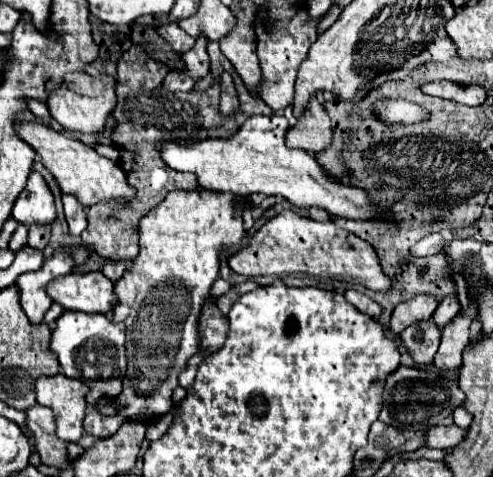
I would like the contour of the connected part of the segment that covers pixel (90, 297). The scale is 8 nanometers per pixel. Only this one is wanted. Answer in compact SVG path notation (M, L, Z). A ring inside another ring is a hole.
M71 273L47 285L49 297L65 309L109 313L117 305L113 283L101 273Z

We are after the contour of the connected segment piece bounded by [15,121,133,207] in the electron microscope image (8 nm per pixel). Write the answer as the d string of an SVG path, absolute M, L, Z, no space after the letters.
M17 121L15 123L15 133L21 141L25 141L27 145L31 145L39 157L43 167L55 177L59 189L63 193L73 193L79 203L83 207L91 207L97 201L105 201L105 199L131 199L133 197L133 189L129 189L129 185L125 185L125 173L121 173L121 167L107 159L101 157L93 147L65 135L65 133L57 133L55 129L39 123L39 121Z

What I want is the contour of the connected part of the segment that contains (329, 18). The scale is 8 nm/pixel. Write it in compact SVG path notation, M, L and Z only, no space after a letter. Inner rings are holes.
M333 6L326 14L323 20L318 25L318 35L321 35L326 31L340 16L341 8L339 6Z

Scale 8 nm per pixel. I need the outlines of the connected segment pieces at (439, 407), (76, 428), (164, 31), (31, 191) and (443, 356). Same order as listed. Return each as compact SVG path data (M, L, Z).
M435 365L429 367L399 367L393 375L389 375L383 393L383 409L379 419L387 425L393 425L405 433L419 431L427 427L439 425L443 419L451 417L457 407L465 403L465 393L457 385L455 373L433 371Z
M65 375L39 377L35 383L37 403L49 407L55 415L57 437L63 441L79 441L83 433L83 417L87 409L87 385Z
M175 23L157 27L157 33L165 38L170 44L171 49L173 49L173 53L177 53L177 55L187 53L187 51L195 45L195 39L189 37L189 35L187 35L179 25L175 25Z
M31 173L27 187L21 191L21 195L15 201L13 207L13 219L31 227L41 225L49 227L55 221L55 203L53 195L45 183L45 179L39 173Z
M457 315L453 317L453 321L449 321L443 327L443 339L439 345L439 351L435 355L435 365L441 369L457 369L461 365L461 357L463 357L463 349L469 343L469 325L471 325L471 317L465 315Z

